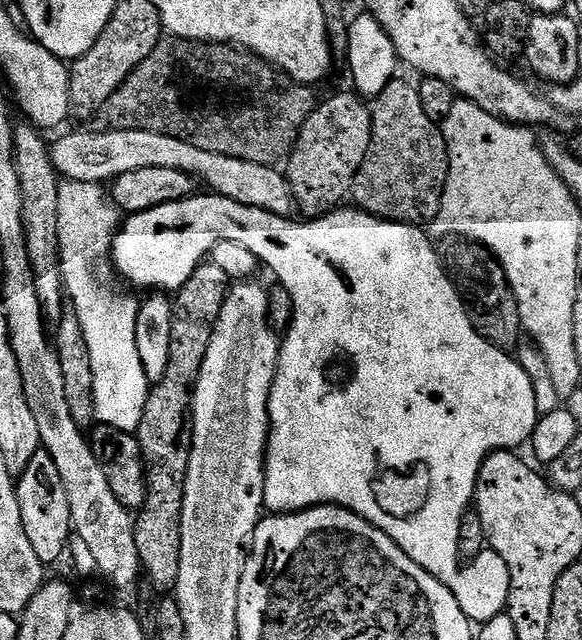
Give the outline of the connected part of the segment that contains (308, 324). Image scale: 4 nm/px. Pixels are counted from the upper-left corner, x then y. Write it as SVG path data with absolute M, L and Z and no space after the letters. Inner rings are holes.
M212 192L194 193L188 198L172 202L171 204L163 204L159 208L151 208L142 214L130 214L124 219L123 225L118 229L117 237L113 240L113 248L111 251L111 262L117 265L117 270L130 282L133 286L146 286L146 291L149 292L176 292L183 288L186 277L193 274L197 267L202 265L212 255L213 250L219 242L243 242L245 247L256 256L258 263L262 267L265 266L271 273L277 274L276 281L282 288L291 296L291 304L293 305L293 319L289 325L289 329L283 335L283 341L280 343L281 355L277 361L277 375L273 381L271 396L269 397L269 445L265 451L265 510L278 514L295 514L298 510L309 510L313 506L341 506L344 510L355 512L359 516L363 516L363 520L367 520L375 528L379 528L394 544L402 550L411 560L415 560L415 564L423 567L428 574L435 576L440 580L447 589L452 590L454 594L464 595L465 578L461 575L462 567L459 565L457 553L459 552L459 530L466 511L470 509L471 503L474 501L477 493L477 477L481 471L481 466L487 460L487 456L495 450L511 450L516 451L517 446L521 446L530 441L533 437L533 429L537 427L537 419L539 417L539 409L537 410L537 390L533 387L533 378L512 358L512 353L503 351L497 346L491 345L487 340L483 340L483 336L479 336L479 332L471 324L469 314L465 310L465 303L461 300L461 295L458 294L456 286L445 273L445 267L441 264L441 256L438 247L433 247L434 239L430 237L420 226L408 226L402 222L385 222L382 218L377 218L373 214L367 214L364 210L356 208L338 208L328 214L322 214L320 218L305 220L301 222L292 222L292 217L283 214L272 214L261 208L251 208L239 204L230 198L224 198L221 194Z

